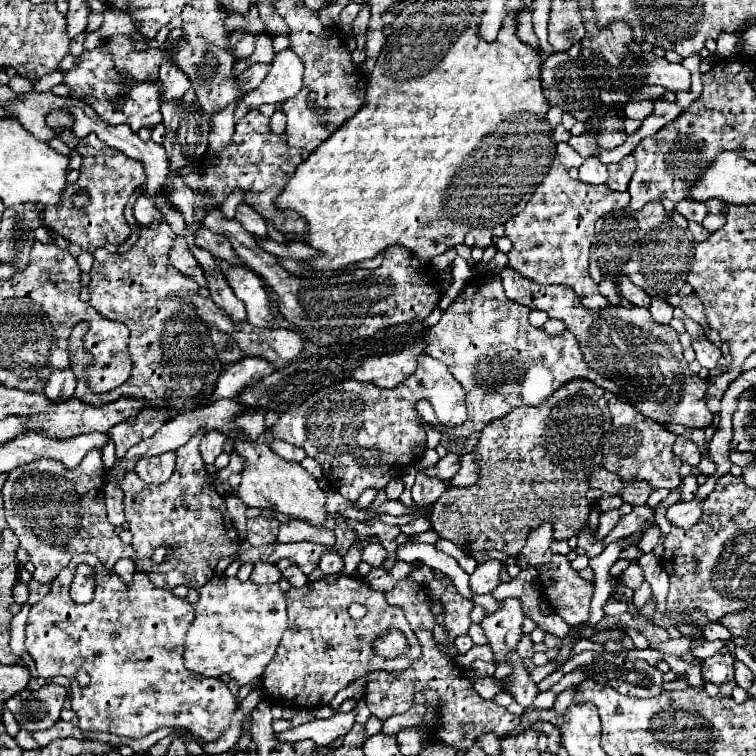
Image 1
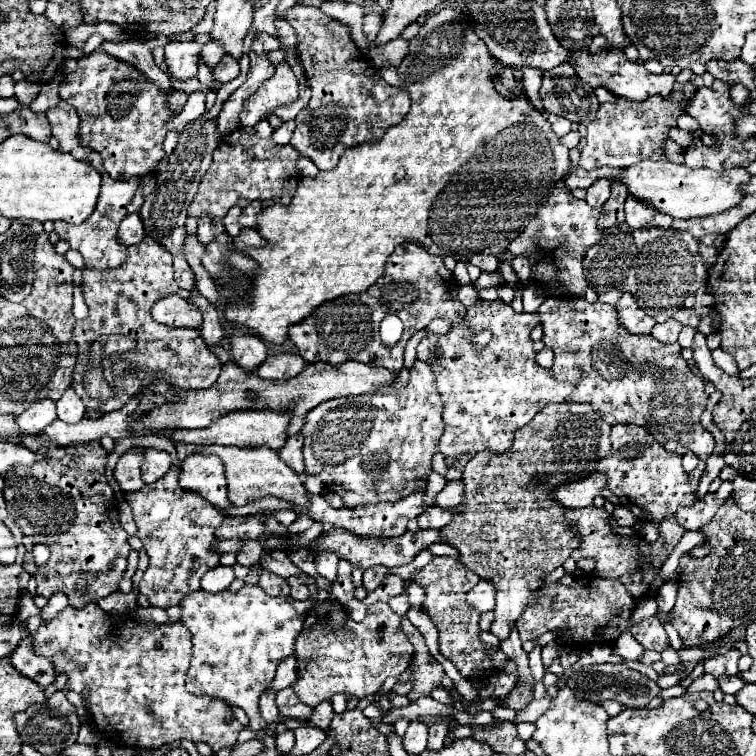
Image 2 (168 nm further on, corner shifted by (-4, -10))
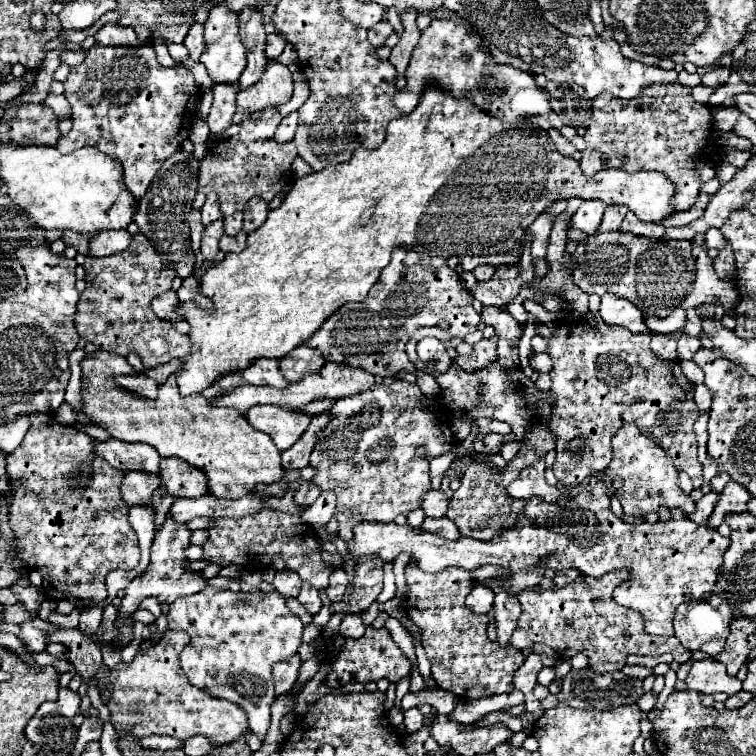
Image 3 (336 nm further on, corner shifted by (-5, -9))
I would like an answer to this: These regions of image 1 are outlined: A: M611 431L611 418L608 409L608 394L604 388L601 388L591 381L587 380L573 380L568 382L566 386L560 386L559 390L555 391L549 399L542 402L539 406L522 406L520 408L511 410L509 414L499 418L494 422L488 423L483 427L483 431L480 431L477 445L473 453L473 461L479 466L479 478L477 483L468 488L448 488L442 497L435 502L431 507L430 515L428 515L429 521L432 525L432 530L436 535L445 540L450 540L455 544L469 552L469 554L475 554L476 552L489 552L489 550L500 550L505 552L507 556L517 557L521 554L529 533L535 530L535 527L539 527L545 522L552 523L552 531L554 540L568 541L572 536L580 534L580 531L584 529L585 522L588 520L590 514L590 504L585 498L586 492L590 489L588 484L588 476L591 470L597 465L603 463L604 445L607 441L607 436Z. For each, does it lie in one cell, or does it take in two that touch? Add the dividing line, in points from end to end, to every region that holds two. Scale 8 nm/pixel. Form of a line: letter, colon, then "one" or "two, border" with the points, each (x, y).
A: one

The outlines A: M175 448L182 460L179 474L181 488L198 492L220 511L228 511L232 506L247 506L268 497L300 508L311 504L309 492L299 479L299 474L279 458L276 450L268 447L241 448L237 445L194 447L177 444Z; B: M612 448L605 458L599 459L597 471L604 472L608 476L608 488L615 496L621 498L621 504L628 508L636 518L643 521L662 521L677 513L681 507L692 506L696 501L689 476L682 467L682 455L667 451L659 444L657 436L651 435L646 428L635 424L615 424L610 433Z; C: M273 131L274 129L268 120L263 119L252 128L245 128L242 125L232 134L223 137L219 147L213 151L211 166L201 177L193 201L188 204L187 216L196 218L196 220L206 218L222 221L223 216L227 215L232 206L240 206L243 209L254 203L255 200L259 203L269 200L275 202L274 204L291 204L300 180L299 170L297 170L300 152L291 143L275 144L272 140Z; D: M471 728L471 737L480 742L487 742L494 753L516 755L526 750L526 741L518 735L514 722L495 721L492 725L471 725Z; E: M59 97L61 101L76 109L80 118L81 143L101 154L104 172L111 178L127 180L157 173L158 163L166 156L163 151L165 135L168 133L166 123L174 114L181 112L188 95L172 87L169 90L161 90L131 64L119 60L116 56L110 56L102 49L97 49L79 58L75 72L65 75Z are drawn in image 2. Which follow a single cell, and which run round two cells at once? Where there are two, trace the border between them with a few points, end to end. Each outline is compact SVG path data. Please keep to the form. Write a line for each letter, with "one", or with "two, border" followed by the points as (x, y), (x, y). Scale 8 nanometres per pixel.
A: two, border (182, 461), (194, 452), (215, 454), (223, 466), (227, 496), (233, 505)
B: one
C: one
D: one
E: one

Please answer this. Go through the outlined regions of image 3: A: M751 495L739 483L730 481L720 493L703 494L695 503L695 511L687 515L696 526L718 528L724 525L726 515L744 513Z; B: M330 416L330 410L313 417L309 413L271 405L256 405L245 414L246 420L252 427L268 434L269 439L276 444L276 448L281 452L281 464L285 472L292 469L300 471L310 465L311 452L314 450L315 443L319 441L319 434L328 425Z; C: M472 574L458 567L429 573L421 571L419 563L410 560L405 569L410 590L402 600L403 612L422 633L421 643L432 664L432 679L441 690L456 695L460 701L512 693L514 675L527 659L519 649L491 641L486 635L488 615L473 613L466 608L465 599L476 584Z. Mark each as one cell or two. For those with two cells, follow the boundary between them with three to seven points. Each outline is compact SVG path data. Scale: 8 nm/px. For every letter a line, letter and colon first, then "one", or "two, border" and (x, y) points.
A: two, border (719, 493), (707, 521), (708, 523)
B: two, border (312, 416), (299, 439), (281, 452)
C: one

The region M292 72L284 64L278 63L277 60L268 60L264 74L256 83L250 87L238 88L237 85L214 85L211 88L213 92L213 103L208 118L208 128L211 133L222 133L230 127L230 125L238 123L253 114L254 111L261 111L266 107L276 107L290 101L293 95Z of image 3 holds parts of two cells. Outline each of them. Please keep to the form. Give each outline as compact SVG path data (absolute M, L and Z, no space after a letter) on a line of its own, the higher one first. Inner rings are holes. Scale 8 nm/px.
M268 60L264 74L250 87L238 88L232 124L238 123L266 107L290 101L293 95L292 72L277 60Z
M214 85L211 88L213 92L213 103L208 118L208 128L211 133L222 133L232 125L232 116L235 112L235 102L238 87L229 85Z

